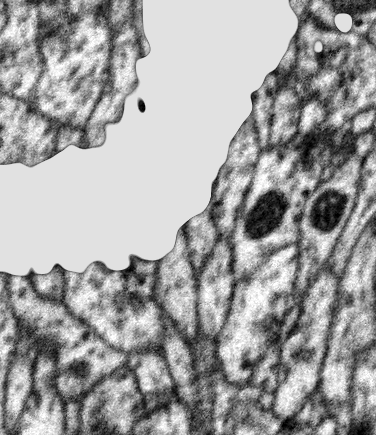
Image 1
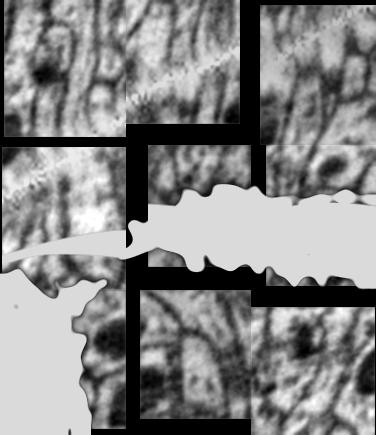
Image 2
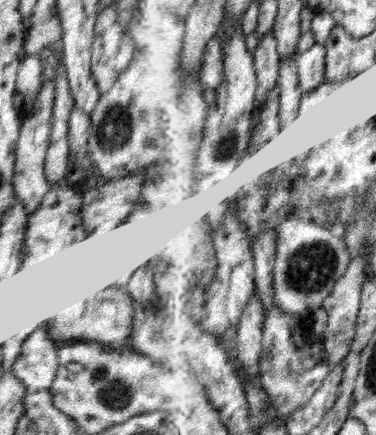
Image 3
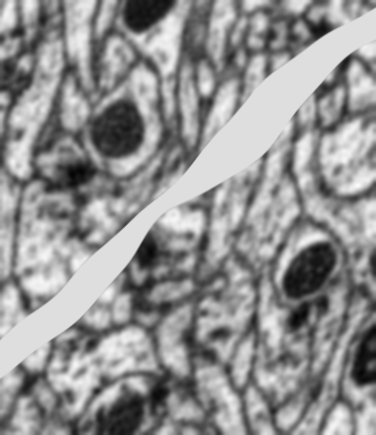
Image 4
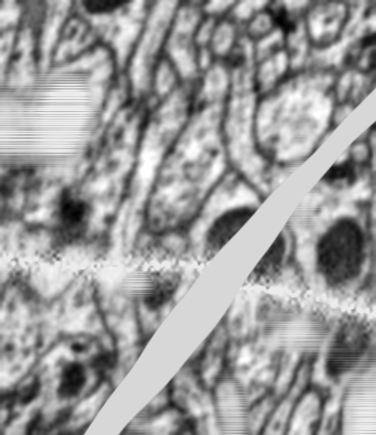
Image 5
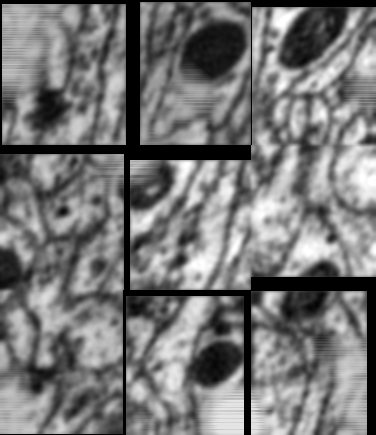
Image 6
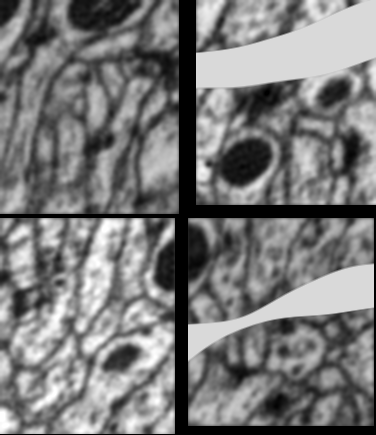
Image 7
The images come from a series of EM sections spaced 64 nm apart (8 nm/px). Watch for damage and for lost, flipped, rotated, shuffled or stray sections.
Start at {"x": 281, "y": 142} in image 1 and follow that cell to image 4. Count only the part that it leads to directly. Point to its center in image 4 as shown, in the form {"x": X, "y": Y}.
{"x": 332, "y": 106}

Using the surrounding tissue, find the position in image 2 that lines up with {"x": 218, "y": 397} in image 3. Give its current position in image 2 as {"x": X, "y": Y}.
{"x": 224, "y": 371}

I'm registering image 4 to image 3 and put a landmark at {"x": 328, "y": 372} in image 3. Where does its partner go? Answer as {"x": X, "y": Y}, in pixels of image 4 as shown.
{"x": 315, "y": 362}

